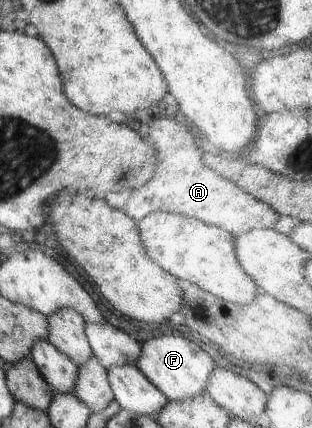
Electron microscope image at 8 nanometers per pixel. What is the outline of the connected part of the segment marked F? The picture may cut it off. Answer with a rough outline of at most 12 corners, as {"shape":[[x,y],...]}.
{"shape":[[160,331],[136,364],[168,401],[204,392],[214,360]]}

